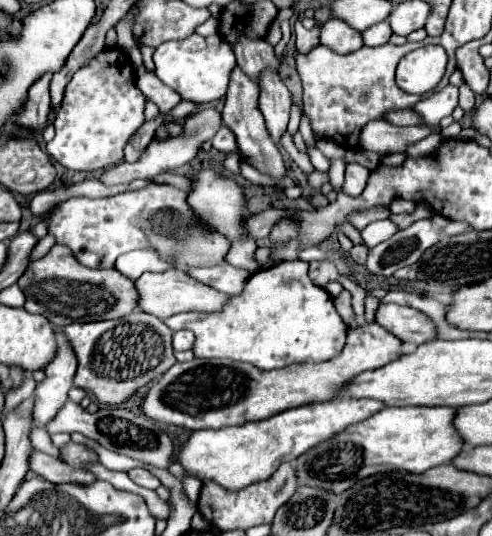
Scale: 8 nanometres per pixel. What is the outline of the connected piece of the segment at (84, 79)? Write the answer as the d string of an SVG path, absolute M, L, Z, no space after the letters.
M106 47L78 69L56 113L56 137L48 143L48 153L72 171L96 171L120 163L126 143L144 123L146 97L134 81L134 65L118 47Z

